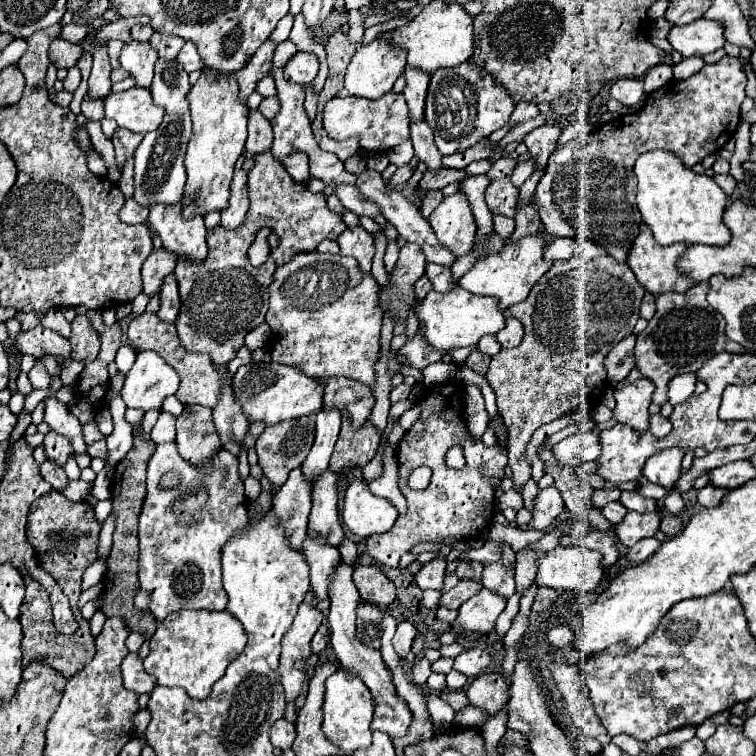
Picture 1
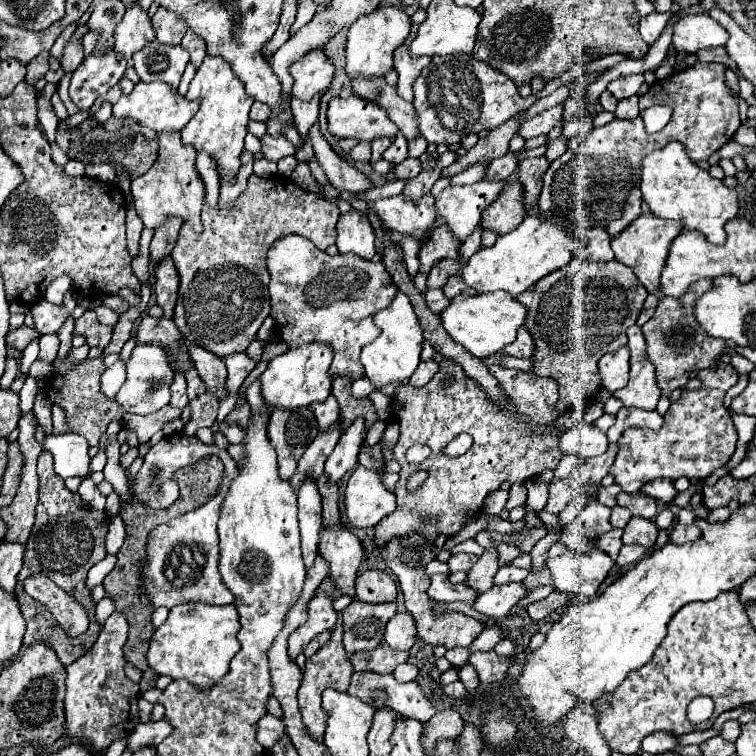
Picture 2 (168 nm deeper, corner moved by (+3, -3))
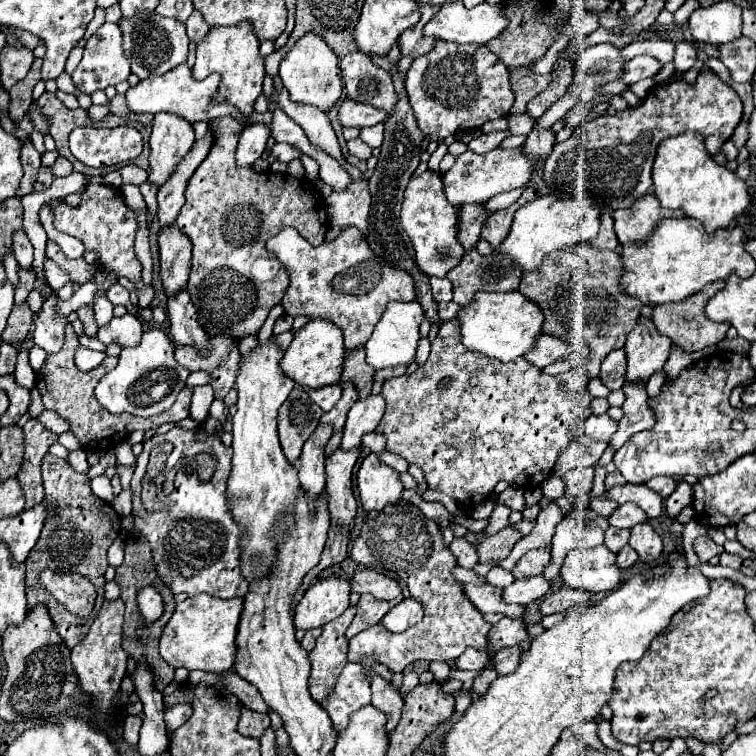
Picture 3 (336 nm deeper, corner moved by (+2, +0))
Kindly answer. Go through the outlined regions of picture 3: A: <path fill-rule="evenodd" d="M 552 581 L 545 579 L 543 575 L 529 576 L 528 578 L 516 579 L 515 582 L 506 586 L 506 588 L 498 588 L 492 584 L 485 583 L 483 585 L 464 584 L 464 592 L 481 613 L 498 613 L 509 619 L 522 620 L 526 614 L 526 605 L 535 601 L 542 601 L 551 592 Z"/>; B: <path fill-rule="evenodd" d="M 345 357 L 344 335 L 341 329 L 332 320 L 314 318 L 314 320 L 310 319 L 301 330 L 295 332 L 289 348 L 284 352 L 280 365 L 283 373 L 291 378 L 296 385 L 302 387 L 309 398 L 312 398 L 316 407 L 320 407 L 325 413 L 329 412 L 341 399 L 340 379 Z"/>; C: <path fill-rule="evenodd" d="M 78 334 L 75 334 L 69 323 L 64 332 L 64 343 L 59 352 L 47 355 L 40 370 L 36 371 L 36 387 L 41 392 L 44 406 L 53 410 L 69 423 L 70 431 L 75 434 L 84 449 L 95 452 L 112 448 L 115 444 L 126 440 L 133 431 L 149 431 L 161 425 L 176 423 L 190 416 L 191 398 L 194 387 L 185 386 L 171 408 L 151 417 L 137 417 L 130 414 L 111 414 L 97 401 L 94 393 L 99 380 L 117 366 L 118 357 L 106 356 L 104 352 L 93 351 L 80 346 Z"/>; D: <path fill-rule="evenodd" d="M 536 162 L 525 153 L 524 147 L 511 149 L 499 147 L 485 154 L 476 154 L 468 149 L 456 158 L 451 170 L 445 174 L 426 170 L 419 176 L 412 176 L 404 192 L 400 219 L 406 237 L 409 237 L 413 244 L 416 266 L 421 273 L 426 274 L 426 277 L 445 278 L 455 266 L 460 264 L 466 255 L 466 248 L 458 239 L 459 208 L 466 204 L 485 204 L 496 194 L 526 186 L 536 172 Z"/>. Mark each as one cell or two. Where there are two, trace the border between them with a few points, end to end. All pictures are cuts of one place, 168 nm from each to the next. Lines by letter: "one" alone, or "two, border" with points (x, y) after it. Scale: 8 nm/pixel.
A: two, border (503, 589), (502, 596), (507, 601), (525, 605)
B: two, border (339, 383), (321, 385), (316, 388), (308, 385), (302, 387)
C: two, border (81, 346), (76, 351), (76, 364), (81, 370), (93, 368), (106, 357)
D: two, border (442, 174), (442, 186), (446, 198), (458, 208)

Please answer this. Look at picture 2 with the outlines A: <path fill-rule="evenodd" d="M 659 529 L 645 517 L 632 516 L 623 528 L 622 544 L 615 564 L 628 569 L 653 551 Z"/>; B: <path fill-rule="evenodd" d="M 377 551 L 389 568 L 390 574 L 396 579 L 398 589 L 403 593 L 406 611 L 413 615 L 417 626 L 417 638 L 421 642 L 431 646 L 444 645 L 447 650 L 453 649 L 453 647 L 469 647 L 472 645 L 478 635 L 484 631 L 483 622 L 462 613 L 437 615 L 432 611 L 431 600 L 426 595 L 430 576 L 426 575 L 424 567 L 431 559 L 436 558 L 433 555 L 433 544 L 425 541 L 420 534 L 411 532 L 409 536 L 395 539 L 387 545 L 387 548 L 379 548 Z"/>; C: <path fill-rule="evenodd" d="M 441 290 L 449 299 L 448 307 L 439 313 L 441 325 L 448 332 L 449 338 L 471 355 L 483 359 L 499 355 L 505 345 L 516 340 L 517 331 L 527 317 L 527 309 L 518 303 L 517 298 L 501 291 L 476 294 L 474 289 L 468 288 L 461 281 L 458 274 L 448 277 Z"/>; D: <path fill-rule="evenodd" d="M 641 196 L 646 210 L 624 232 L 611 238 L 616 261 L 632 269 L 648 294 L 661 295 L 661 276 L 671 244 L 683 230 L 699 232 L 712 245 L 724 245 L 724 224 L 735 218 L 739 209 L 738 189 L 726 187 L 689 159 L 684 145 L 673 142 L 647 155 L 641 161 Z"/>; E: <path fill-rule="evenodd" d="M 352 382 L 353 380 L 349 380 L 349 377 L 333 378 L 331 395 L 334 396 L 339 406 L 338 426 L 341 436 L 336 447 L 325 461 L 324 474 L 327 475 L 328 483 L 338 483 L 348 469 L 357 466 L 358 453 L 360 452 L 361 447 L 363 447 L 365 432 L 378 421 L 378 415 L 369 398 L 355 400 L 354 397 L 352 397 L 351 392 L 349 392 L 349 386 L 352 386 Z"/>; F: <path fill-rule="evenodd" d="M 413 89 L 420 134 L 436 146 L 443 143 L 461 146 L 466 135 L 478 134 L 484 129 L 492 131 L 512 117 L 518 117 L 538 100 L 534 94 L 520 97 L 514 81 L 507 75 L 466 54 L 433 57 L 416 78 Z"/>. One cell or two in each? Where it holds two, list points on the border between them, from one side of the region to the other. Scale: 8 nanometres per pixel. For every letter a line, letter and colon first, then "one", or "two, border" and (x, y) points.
A: two, border (623, 545), (639, 543), (652, 547)
B: one
C: two, border (476, 294), (460, 293), (449, 299)
D: two, border (645, 210), (648, 210), (659, 219), (675, 220), (683, 229)
E: two, border (365, 431), (363, 421), (359, 417), (345, 429), (342, 435)
F: one

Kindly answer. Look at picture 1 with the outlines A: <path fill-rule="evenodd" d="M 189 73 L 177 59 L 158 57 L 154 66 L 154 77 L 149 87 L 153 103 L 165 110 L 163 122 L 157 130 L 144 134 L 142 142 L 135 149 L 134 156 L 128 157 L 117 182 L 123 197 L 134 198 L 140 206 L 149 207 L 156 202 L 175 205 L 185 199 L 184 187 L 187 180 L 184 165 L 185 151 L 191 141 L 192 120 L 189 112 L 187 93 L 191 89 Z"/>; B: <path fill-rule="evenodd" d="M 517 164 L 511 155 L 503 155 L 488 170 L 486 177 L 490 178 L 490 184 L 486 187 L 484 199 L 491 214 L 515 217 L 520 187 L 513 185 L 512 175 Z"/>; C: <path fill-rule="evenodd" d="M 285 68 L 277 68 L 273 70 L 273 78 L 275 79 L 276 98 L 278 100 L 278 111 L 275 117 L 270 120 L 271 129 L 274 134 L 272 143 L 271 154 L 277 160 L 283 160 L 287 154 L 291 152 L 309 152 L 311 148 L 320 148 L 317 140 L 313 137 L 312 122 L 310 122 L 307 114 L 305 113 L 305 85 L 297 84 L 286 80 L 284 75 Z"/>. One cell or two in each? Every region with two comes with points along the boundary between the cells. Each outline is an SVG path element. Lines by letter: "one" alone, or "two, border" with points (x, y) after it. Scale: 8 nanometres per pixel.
A: two, border (134, 156), (134, 191), (132, 197)
B: one
C: one

